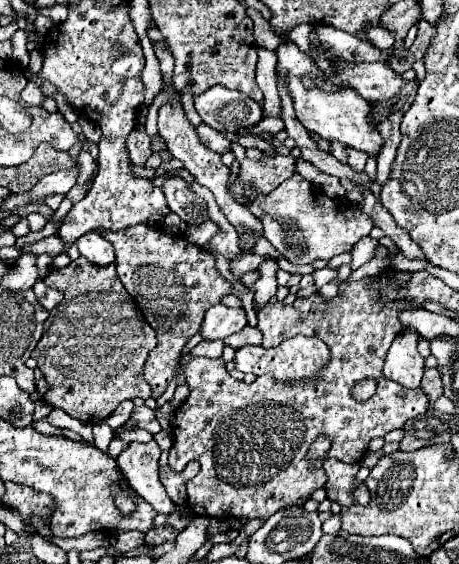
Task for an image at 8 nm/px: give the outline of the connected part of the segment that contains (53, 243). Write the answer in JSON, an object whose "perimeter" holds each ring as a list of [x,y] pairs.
{"perimeter":[[[49,236],[49,238],[43,238],[43,240],[35,242],[35,244],[23,246],[21,252],[31,252],[31,254],[43,254],[43,252],[47,252],[51,256],[57,256],[63,250],[63,246],[65,244],[63,244],[63,240],[59,236]]]}

